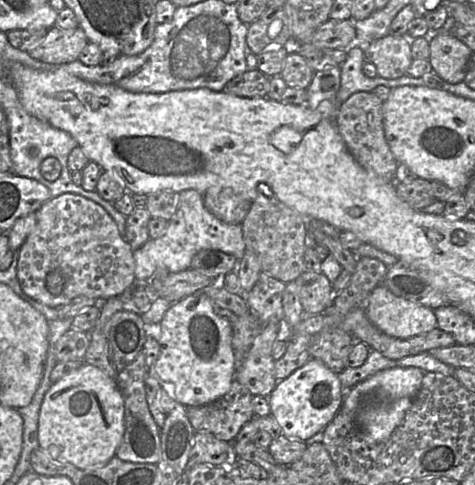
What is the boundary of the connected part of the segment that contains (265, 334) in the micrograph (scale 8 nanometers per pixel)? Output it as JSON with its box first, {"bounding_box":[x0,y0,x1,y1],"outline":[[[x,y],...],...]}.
{"bounding_box":[235,321,280,397],"outline":[[[280,321],[268,322],[263,325],[263,330],[258,335],[248,352],[247,359],[243,366],[235,373],[235,380],[244,385],[253,396],[259,395],[269,397],[277,385],[275,376],[275,361],[273,359],[273,347],[277,340],[280,329]]]}

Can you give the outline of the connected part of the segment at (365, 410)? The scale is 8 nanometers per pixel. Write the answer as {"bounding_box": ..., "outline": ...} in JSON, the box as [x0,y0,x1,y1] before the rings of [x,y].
{"bounding_box":[341,367,427,442],"outline":[[[396,367],[381,370],[358,382],[350,390],[342,403],[341,411],[353,412],[356,426],[369,438],[376,442],[386,442],[402,423],[427,372],[417,367]]]}

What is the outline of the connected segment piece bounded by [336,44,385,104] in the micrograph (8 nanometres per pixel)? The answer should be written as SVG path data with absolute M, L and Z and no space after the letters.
M353 44L347 49L347 57L340 65L340 87L336 95L338 104L345 102L356 92L372 92L374 88L385 83L385 78L369 78L364 75L364 61L363 46Z

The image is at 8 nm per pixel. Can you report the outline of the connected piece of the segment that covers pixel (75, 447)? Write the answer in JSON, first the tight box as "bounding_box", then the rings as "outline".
{"bounding_box":[38,364,125,469],"outline":[[[89,364],[74,370],[53,383],[46,393],[39,417],[38,442],[56,463],[72,464],[79,469],[102,466],[116,456],[125,433],[124,398],[117,380]]]}

